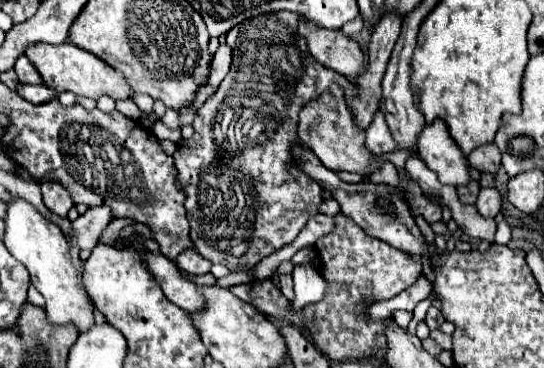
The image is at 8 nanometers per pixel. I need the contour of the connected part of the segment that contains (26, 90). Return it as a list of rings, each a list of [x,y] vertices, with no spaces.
[[[18,85],[16,93],[20,97],[24,97],[26,101],[38,105],[38,103],[46,103],[52,97],[56,97],[58,93],[54,93],[54,89],[48,89],[46,85]]]

